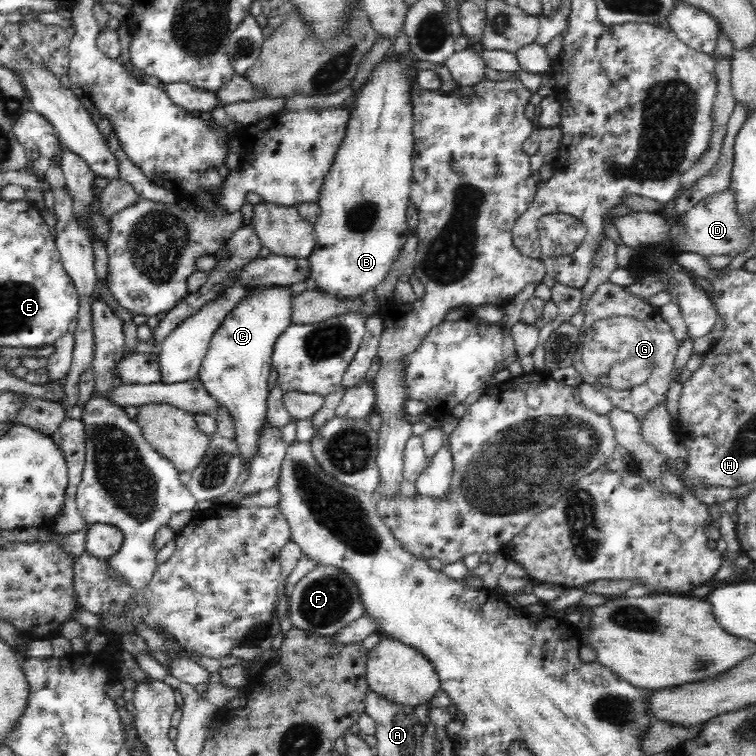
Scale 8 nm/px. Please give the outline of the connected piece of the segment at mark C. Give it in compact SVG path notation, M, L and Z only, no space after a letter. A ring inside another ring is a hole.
M289 286L258 288L225 316L201 362L198 381L234 420L237 448L242 463L247 463L248 471L250 460L260 446L259 434L266 422L273 346L291 323L292 299Z

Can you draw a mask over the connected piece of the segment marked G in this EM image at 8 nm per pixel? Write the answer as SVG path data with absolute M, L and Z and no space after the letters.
M605 282L590 296L579 334L585 334L582 362L578 356L574 366L582 372L583 382L610 398L614 407L630 412L640 422L655 407L667 402L679 346L658 307L652 307L620 285Z

